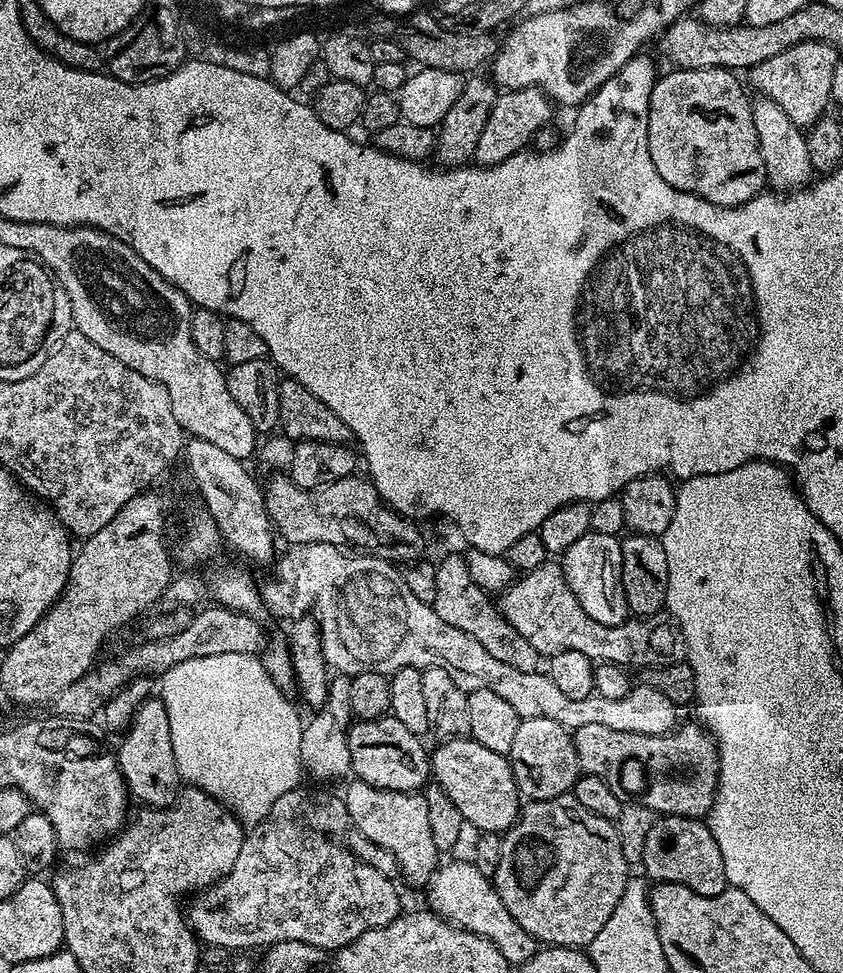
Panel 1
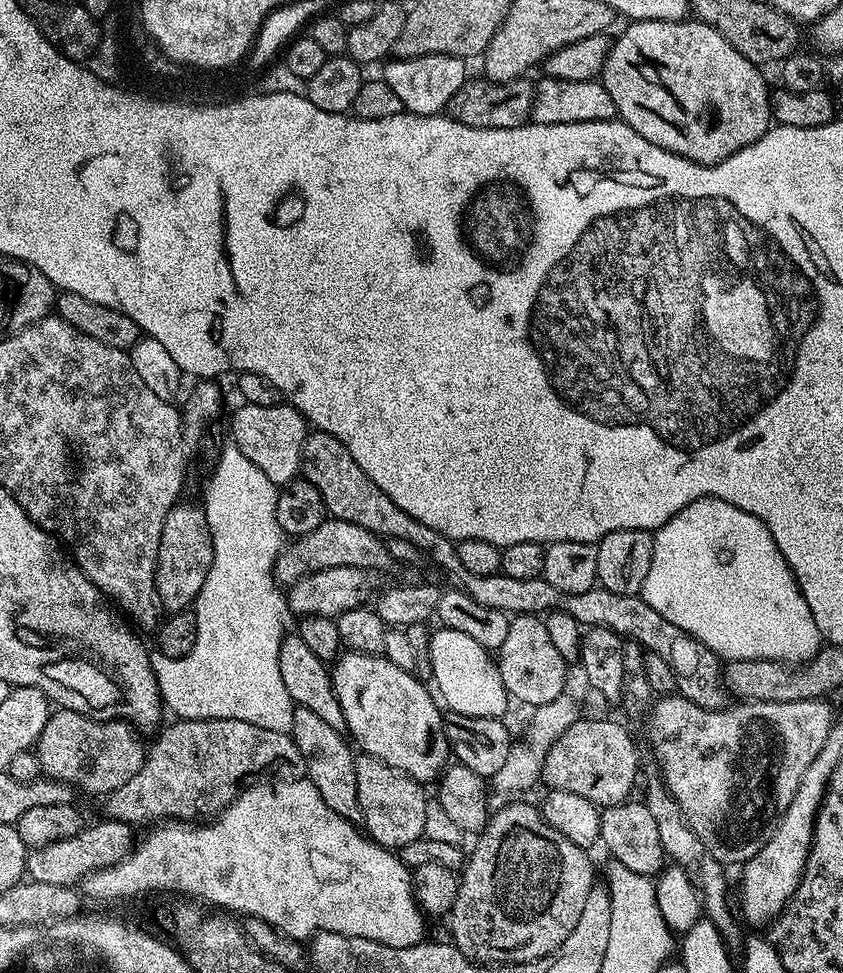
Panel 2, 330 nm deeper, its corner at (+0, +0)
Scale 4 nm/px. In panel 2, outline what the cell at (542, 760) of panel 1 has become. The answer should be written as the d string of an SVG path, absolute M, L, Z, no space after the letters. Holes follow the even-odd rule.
M578 718L560 735L545 754L542 780L549 789L582 794L601 809L623 804L636 784L636 744L616 720Z

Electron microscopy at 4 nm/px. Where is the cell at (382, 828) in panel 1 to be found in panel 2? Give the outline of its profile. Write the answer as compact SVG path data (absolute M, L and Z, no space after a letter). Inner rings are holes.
M367 754L356 756L358 806L362 806L362 828L381 848L399 850L424 836L426 808L430 801L417 781L405 772L391 768L386 762Z

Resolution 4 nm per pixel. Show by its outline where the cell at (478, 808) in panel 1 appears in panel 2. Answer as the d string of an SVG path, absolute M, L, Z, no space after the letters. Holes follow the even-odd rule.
M345 651L335 661L331 674L332 688L336 691L336 697L342 706L345 729L349 733L352 731L351 739L353 741L356 739L360 743L361 753L386 762L391 768L405 772L411 780L417 782L435 781L439 777L449 763L450 749L448 740L444 736L444 716L441 705L434 699L431 691L428 693L424 689L427 688L425 681L411 672L398 670L398 666L394 666L394 662L390 662L382 654L367 656L364 652Z

